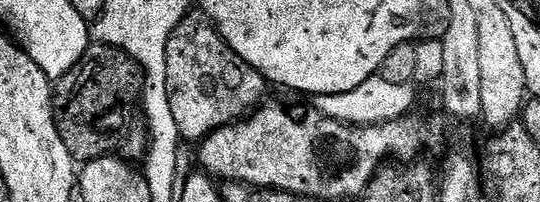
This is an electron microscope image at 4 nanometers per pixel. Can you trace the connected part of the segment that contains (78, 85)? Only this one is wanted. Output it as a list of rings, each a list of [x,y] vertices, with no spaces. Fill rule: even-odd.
[[[92,42],[88,46],[87,51],[83,55],[83,60],[76,65],[65,77],[57,80],[53,87],[53,106],[55,108],[55,124],[57,125],[57,133],[61,133],[61,141],[65,141],[65,149],[69,149],[71,156],[80,164],[90,161],[90,159],[99,159],[102,155],[109,155],[118,152],[124,146],[129,135],[132,134],[133,128],[131,126],[135,123],[135,115],[137,119],[137,112],[141,107],[141,100],[143,98],[143,88],[145,86],[145,76],[143,68],[133,57],[129,57],[129,53],[125,53],[116,47],[110,47],[104,43]]]

